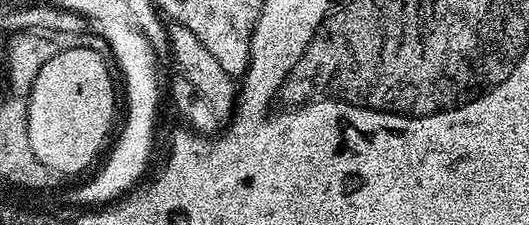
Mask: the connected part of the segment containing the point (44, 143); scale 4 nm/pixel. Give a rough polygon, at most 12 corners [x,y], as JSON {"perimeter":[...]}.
{"perimeter":[[56,50],[26,96],[30,146],[80,172],[112,128],[110,64]]}

